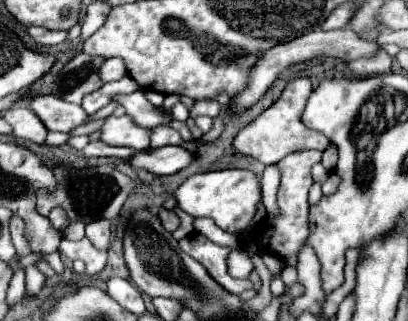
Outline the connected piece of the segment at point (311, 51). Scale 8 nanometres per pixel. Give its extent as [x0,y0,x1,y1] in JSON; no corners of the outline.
[229,28,379,116]

